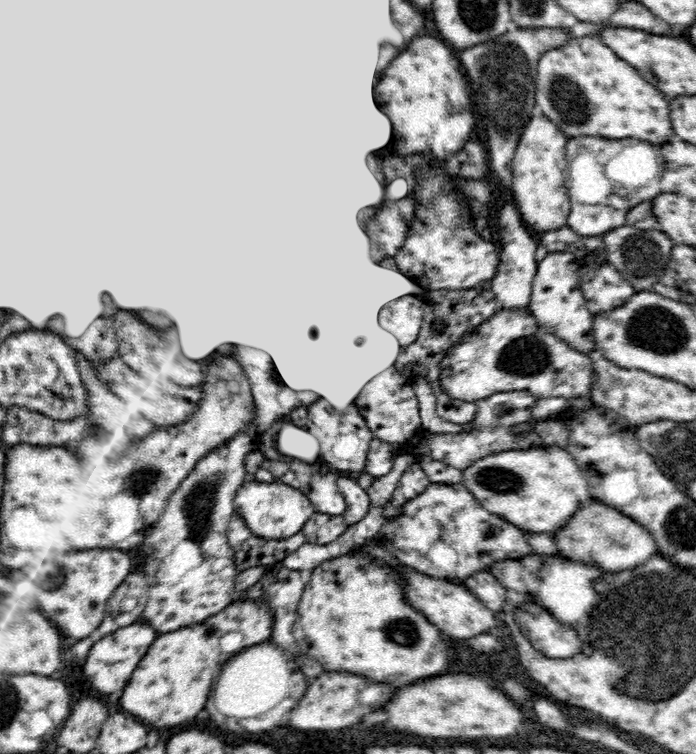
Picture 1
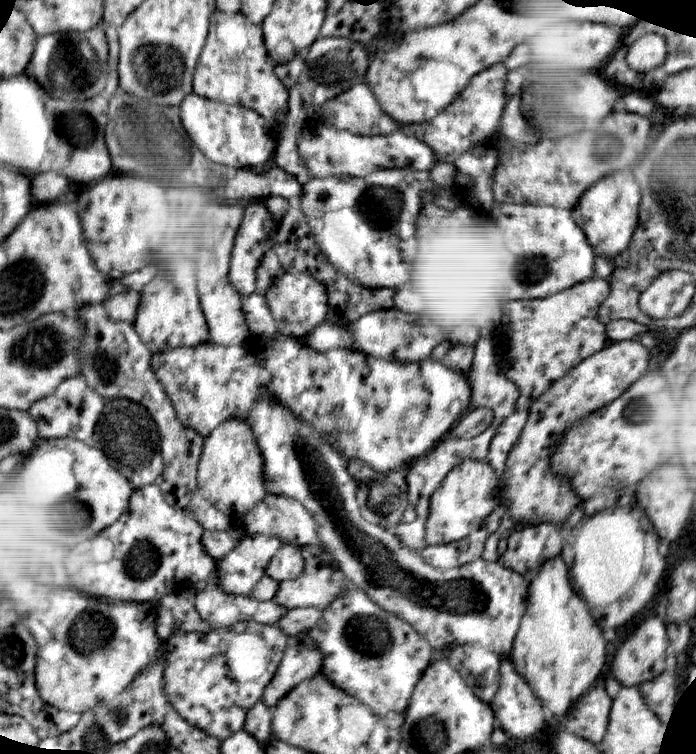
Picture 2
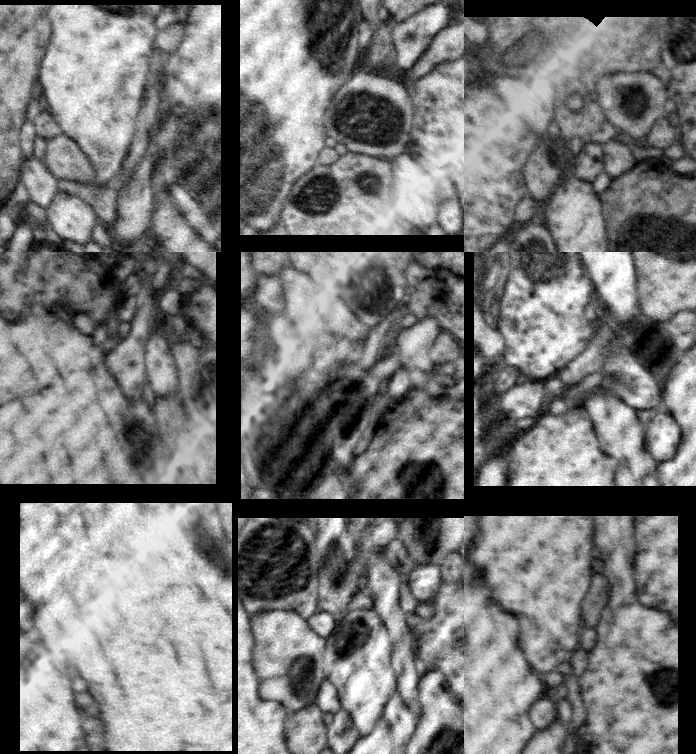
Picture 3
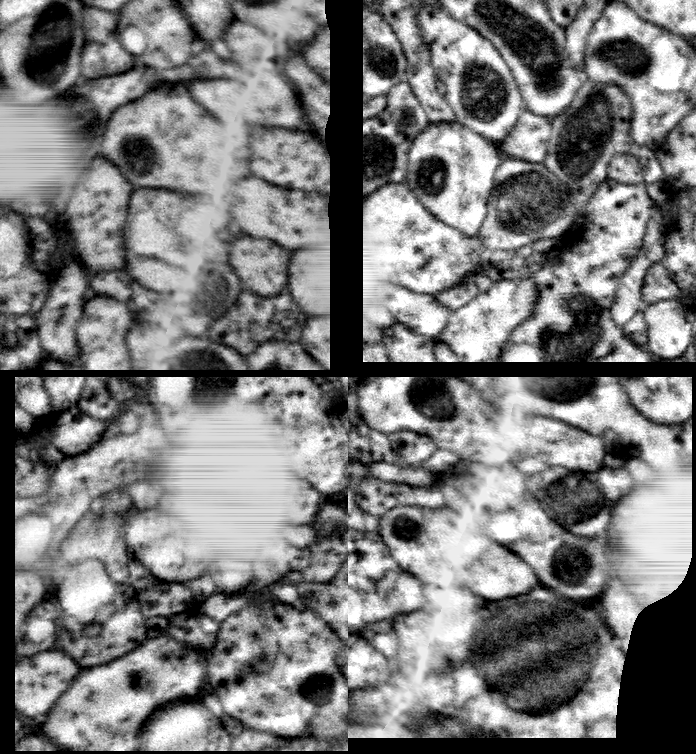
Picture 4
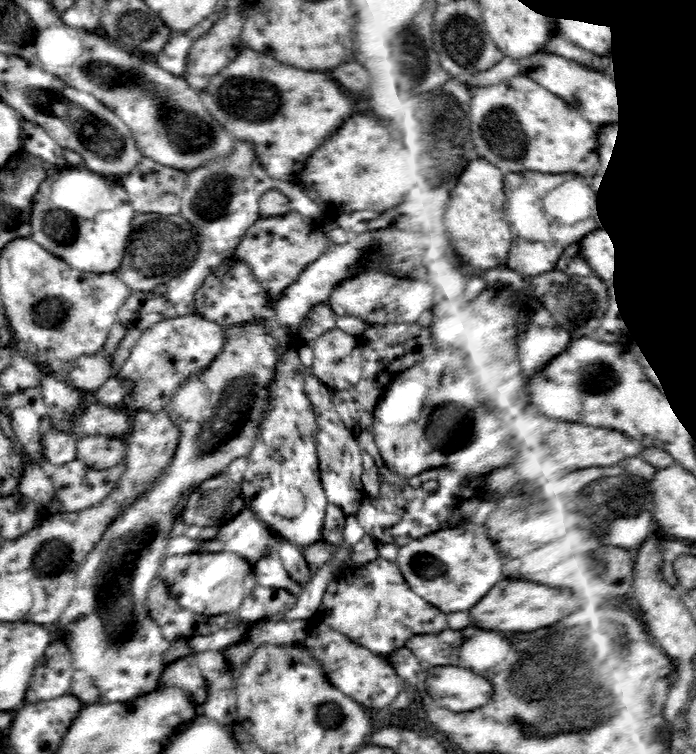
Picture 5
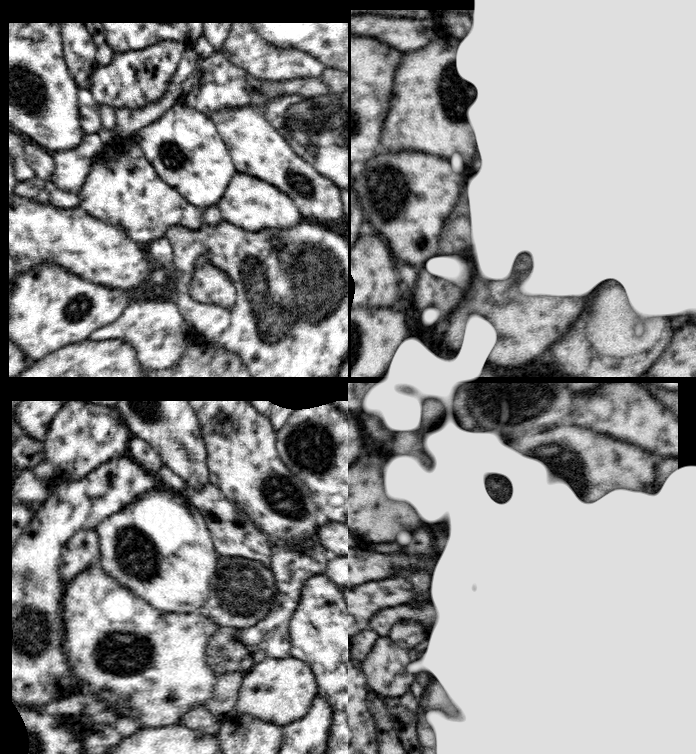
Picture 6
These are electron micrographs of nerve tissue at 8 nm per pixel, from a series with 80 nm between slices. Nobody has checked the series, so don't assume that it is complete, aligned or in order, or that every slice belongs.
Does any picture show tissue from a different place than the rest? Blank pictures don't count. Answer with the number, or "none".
3

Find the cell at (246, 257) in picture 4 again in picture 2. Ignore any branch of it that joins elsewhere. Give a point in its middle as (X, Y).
(298, 16)

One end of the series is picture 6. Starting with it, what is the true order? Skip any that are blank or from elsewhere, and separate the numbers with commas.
6, 2, 5, 1, 4

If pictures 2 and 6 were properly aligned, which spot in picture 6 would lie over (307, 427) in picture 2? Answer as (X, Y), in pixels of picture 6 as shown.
(335, 736)

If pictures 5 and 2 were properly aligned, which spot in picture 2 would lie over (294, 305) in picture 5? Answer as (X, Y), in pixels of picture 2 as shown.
(230, 327)

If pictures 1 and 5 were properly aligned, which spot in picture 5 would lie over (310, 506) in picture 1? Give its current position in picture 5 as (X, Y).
(244, 572)

